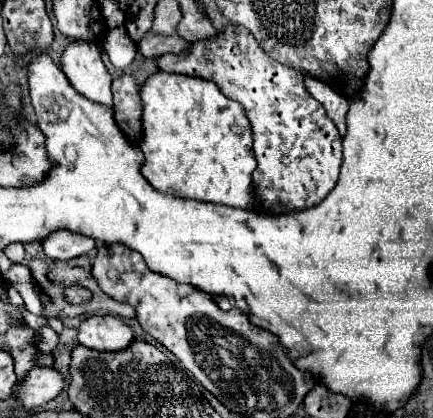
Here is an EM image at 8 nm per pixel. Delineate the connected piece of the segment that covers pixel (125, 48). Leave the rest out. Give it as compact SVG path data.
M125 26L113 29L103 45L113 65L131 65L136 56L135 41L129 37Z

